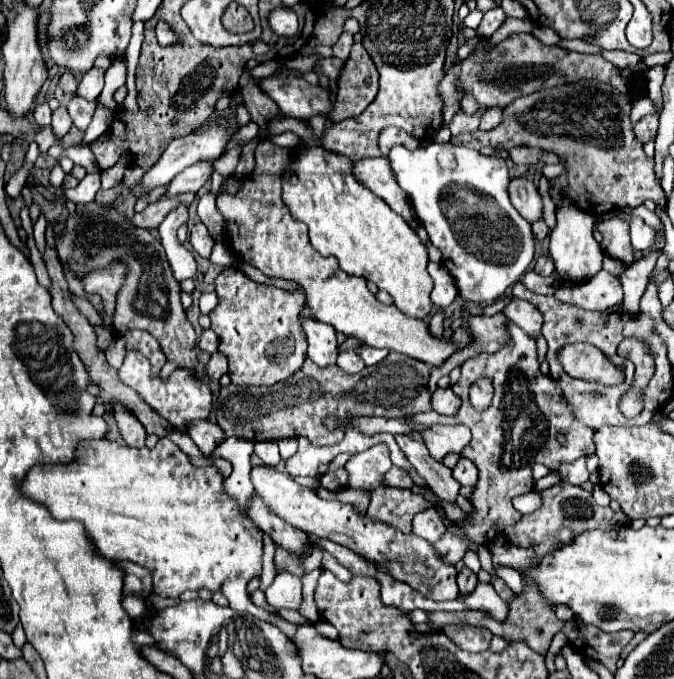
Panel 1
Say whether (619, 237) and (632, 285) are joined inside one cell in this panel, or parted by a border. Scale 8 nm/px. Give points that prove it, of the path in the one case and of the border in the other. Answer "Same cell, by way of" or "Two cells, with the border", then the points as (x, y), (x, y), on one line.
Two cells, with the border (627, 267), (629, 267), (630, 265), (634, 265), (636, 261), (639, 261), (643, 257), (643, 253)

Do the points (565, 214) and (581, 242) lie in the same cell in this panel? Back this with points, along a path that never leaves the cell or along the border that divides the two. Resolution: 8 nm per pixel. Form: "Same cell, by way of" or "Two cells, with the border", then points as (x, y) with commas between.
Same cell, by way of (575, 228)

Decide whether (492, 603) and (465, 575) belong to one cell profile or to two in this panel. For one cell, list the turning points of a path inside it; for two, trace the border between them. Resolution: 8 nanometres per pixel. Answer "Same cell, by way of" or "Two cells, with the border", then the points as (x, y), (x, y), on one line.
Two cells, with the border (460, 593), (464, 596), (470, 594), (475, 589), (475, 586), (478, 584), (478, 582)

